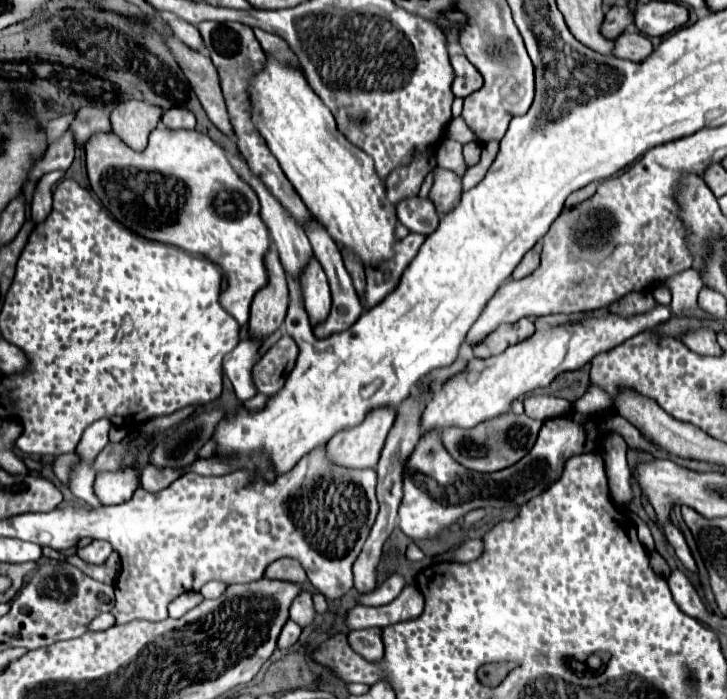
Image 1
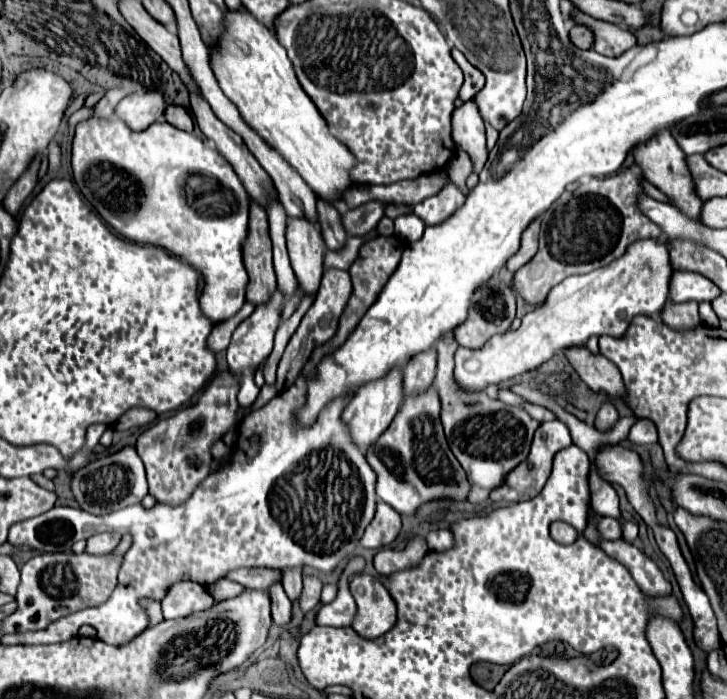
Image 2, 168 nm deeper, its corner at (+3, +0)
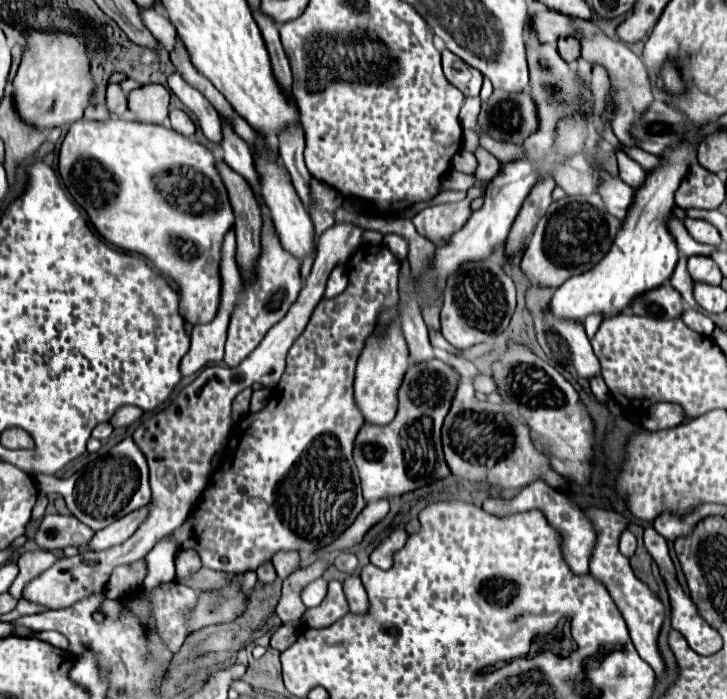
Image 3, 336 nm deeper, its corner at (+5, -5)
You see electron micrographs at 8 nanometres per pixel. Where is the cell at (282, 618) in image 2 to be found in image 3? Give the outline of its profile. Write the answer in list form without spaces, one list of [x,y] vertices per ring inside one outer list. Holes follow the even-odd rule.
[[[271,562],[261,564],[261,566],[259,566],[255,572],[257,572],[257,578],[259,578],[261,582],[273,582],[273,580],[277,578],[275,568],[273,568],[273,564],[271,564]]]

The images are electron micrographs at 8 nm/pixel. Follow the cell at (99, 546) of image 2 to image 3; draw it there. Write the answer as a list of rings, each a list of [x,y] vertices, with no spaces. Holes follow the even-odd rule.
[[[143,506],[143,508],[123,516],[121,520],[115,520],[107,528],[95,532],[95,536],[89,542],[91,550],[107,550],[111,546],[125,542],[141,526],[141,522],[147,518],[147,512],[149,512],[149,506]]]

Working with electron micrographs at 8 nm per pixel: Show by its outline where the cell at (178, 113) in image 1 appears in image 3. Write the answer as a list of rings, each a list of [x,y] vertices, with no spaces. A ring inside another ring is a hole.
[[[171,110],[169,118],[171,118],[173,130],[177,130],[177,132],[181,132],[185,136],[195,134],[195,124],[193,124],[193,120],[183,110]]]

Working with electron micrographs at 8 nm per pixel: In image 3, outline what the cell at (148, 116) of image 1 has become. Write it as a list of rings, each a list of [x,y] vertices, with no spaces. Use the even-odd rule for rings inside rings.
[[[161,84],[141,86],[129,92],[129,110],[135,112],[139,122],[165,124],[169,108],[169,90]]]

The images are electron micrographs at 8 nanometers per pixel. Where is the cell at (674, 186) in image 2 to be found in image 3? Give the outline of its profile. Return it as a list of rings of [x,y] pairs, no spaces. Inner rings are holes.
[[[571,18],[571,26],[575,28],[575,38],[581,44],[581,56],[587,58],[591,64],[599,64],[607,70],[609,80],[611,80],[611,92],[613,92],[613,104],[615,104],[615,118],[611,120],[613,132],[619,138],[621,144],[625,146],[635,146],[631,134],[629,134],[629,124],[641,116],[641,112],[651,104],[653,92],[651,92],[651,82],[647,76],[647,70],[641,62],[639,56],[635,56],[623,42],[607,38],[593,22],[581,20],[581,18]]]

